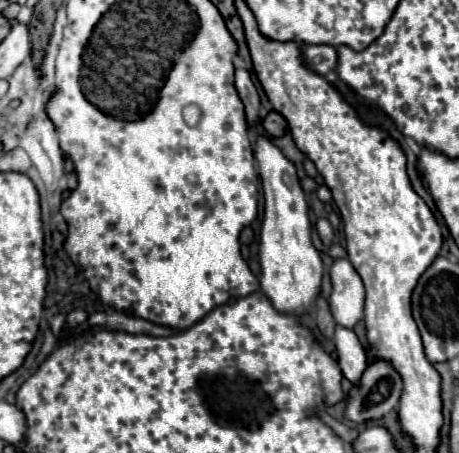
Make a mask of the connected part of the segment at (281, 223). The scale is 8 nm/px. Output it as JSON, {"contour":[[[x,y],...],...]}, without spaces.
{"contour":[[[235,69],[235,87],[243,101],[249,131],[255,135],[253,155],[259,167],[259,177],[265,197],[265,215],[261,223],[261,241],[259,241],[259,265],[261,265],[261,291],[271,299],[275,309],[283,313],[307,313],[321,289],[323,261],[319,251],[311,241],[311,217],[309,217],[309,199],[299,183],[295,165],[283,155],[271,139],[261,133],[259,107],[261,99],[255,89],[251,74],[247,69]]]}

